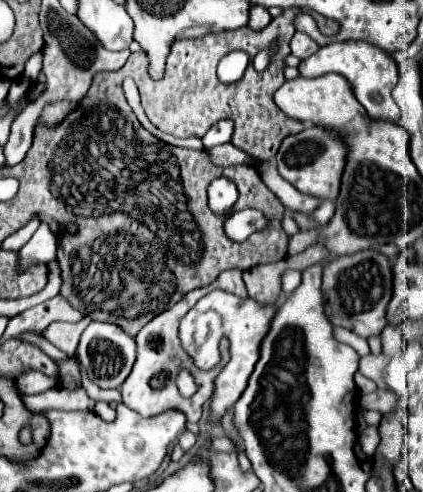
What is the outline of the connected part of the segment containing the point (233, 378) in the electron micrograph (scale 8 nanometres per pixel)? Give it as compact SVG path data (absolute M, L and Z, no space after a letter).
M211 291L187 313L187 315L199 315L195 317L195 325L201 325L201 330L214 330L214 326L219 325L219 329L230 342L231 361L225 365L225 369L215 381L215 393L213 393L213 413L215 415L223 415L231 405L235 405L235 401L245 391L247 379L255 369L259 345L265 339L265 333L269 331L269 321L271 317L275 317L275 311L279 305L281 301L273 305L261 305L261 303L255 303L251 297L241 299L225 291Z

